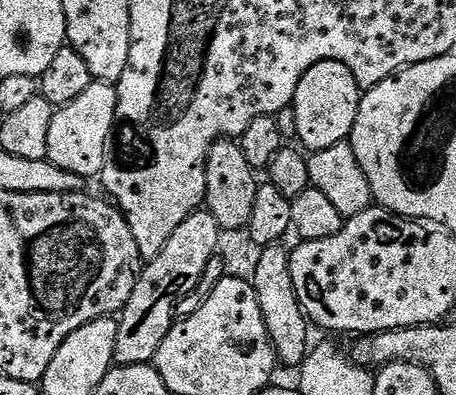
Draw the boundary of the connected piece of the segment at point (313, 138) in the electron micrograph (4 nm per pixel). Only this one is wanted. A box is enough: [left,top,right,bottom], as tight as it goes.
[292,60,363,152]

